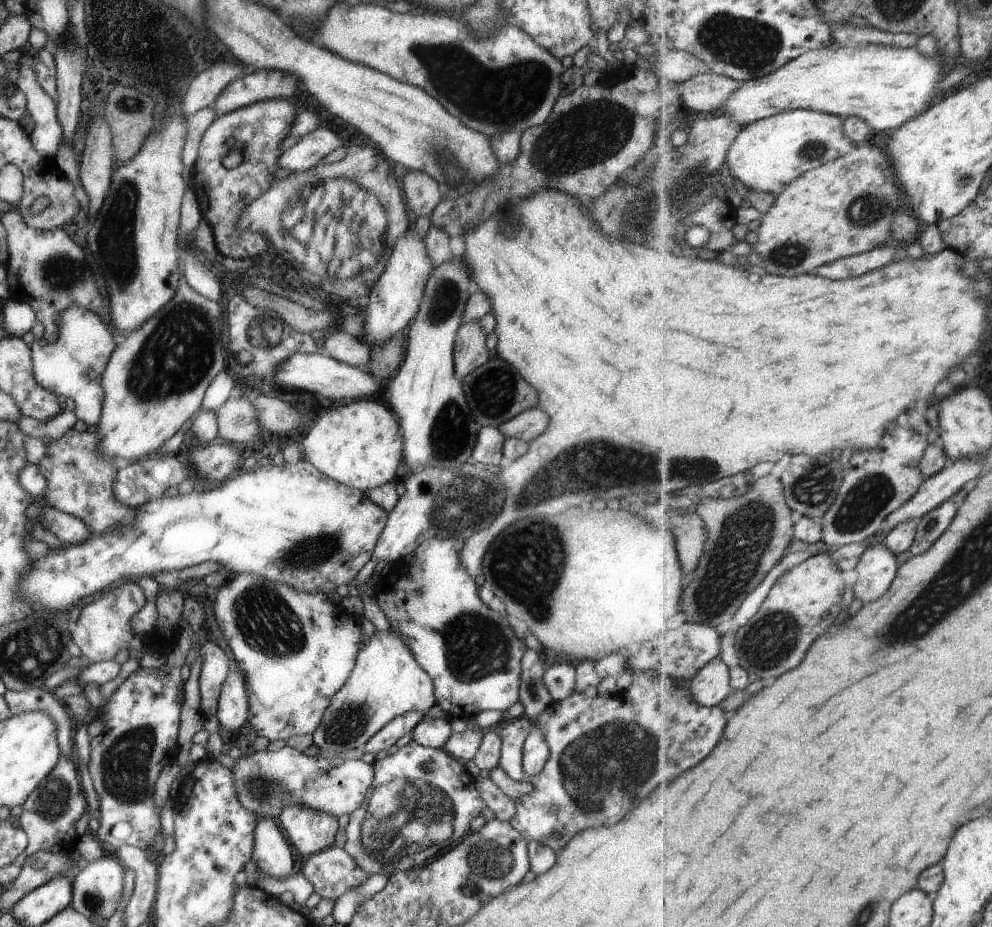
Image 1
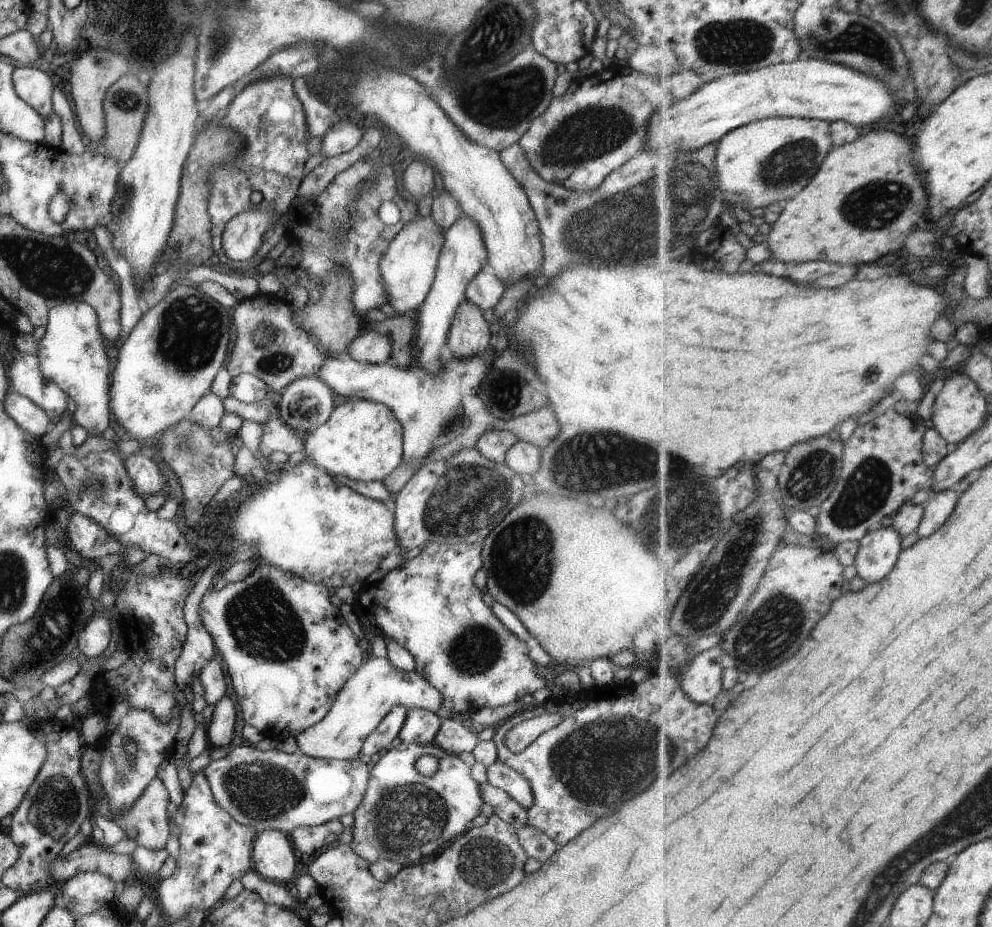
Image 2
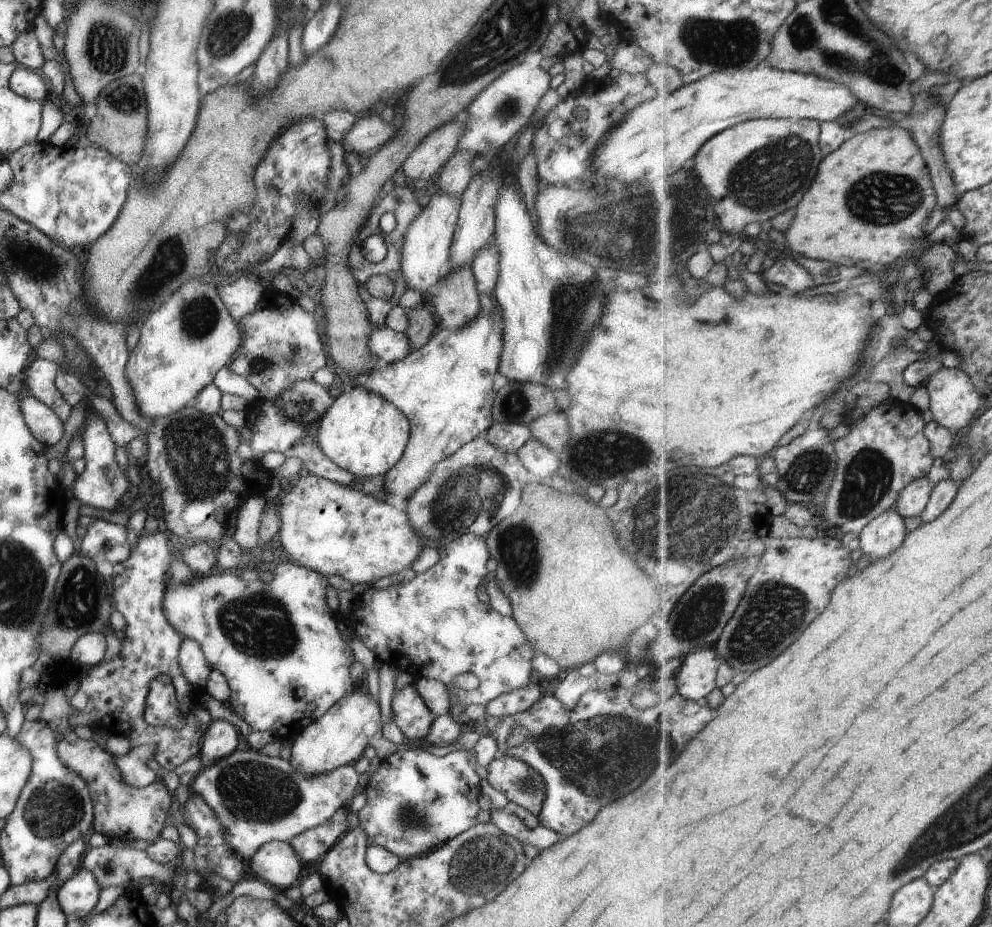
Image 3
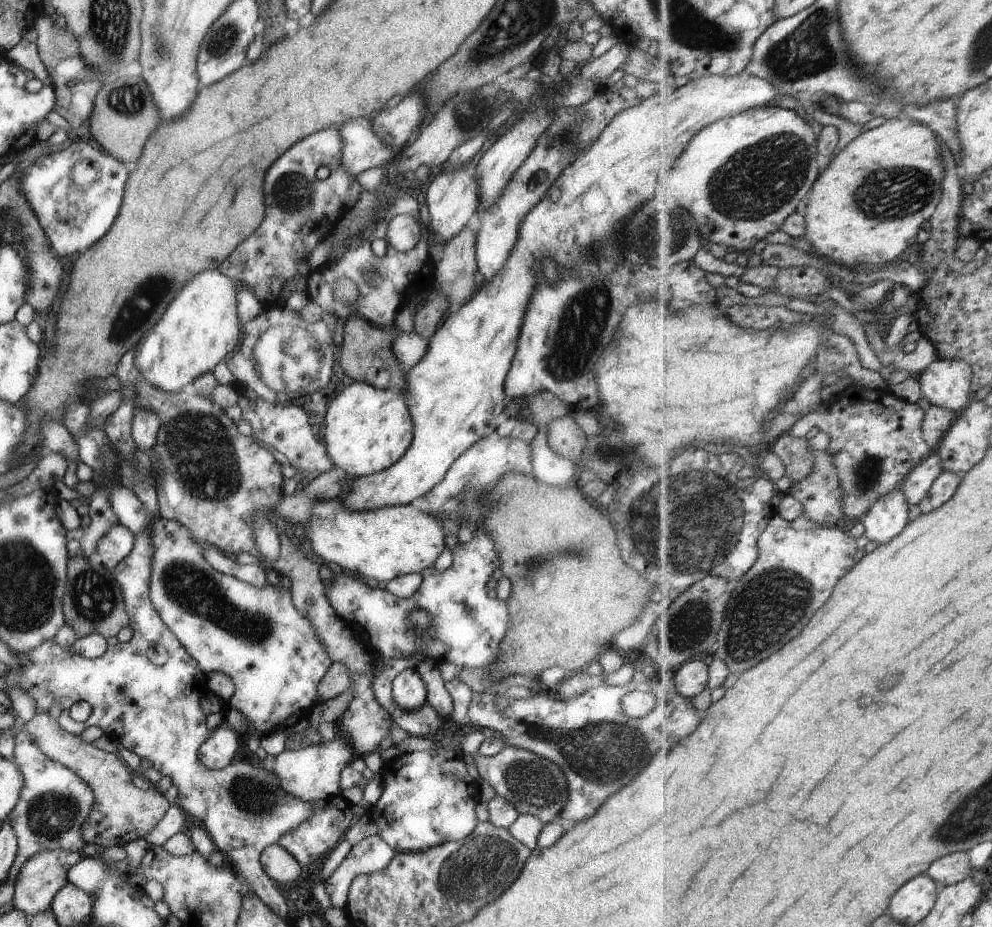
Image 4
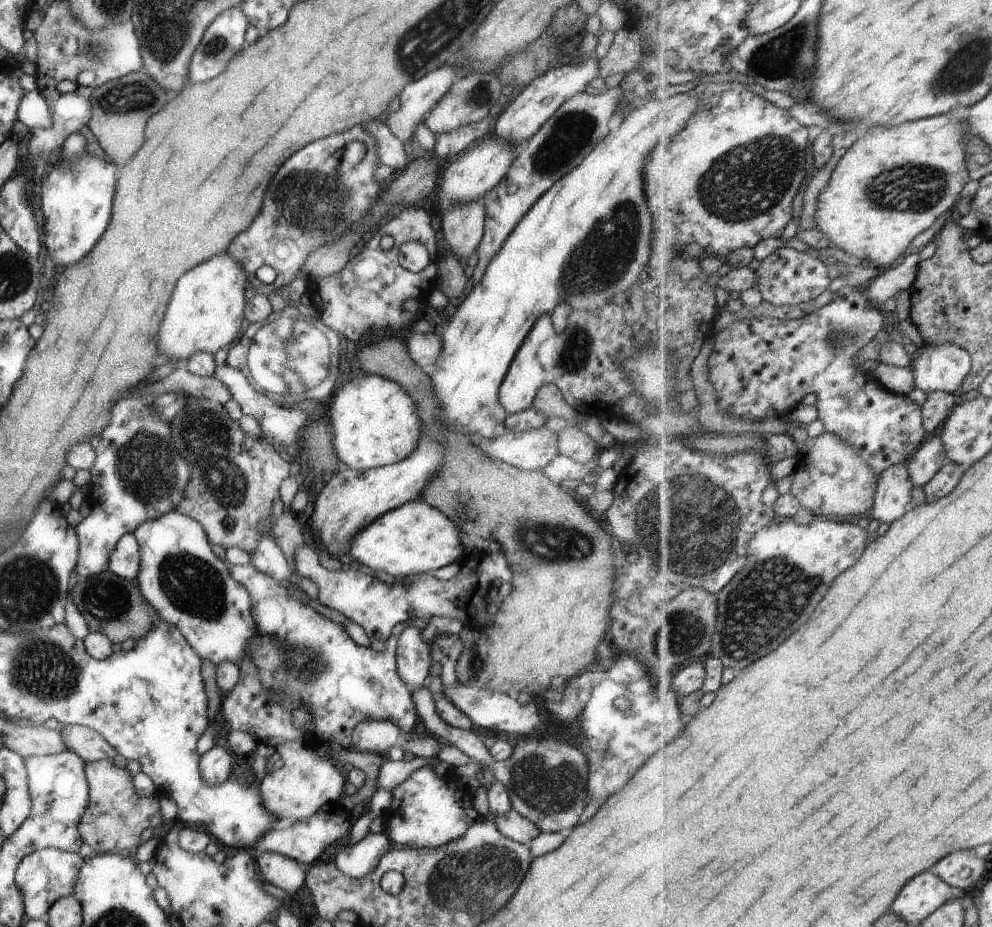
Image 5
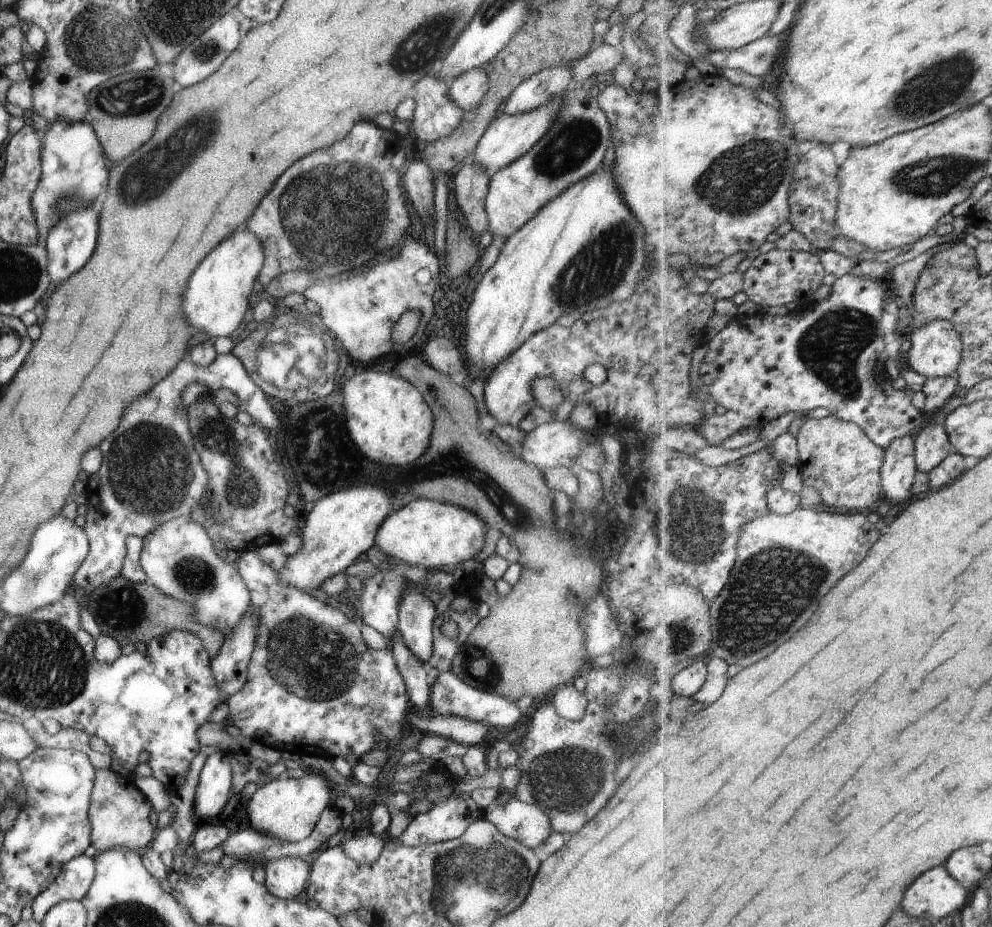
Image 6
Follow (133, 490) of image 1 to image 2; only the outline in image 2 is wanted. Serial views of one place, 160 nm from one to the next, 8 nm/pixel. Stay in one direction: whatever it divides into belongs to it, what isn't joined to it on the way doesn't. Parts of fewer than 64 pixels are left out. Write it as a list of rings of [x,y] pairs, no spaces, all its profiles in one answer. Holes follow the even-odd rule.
[[[140,451],[123,456],[123,463],[139,496],[153,495],[165,483],[164,475],[159,472],[165,469],[165,465],[146,458]]]

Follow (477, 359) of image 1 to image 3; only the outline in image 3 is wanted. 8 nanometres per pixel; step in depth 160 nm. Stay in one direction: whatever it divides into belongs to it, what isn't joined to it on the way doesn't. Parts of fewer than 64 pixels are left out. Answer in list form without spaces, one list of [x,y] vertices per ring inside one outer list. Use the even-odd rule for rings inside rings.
[[[470,265],[441,276],[435,288],[437,292],[432,301],[437,328],[457,330],[475,320],[475,316],[480,313],[478,292]]]

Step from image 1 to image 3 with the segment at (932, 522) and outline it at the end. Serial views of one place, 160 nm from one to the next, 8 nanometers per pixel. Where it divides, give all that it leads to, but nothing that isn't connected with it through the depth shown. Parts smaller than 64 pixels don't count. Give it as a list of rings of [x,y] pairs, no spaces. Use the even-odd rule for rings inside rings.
[[[951,478],[940,481],[934,486],[929,505],[925,508],[925,511],[917,518],[905,518],[905,528],[909,532],[909,530],[919,528],[925,522],[939,518],[951,506],[955,496],[957,496],[957,486],[951,482]]]

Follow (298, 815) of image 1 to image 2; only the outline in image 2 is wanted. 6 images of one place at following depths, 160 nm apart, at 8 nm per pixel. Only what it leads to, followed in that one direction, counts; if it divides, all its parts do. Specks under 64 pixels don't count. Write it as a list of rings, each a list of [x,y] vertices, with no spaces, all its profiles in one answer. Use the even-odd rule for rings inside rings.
[[[331,819],[316,827],[297,827],[288,836],[292,847],[301,854],[311,854],[339,838],[344,827],[339,819]]]

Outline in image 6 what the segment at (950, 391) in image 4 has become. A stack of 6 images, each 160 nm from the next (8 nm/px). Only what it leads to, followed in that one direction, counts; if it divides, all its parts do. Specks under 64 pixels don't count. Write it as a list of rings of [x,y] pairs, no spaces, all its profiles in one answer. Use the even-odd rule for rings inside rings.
[[[935,319],[929,324],[910,328],[907,334],[911,349],[907,356],[909,367],[925,378],[956,376],[964,358],[964,341],[957,332],[956,326],[947,319]]]

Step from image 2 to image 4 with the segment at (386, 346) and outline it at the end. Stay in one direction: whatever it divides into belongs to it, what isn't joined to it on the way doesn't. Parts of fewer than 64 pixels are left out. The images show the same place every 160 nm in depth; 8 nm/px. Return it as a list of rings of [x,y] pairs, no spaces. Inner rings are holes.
[[[414,330],[399,333],[389,346],[390,353],[398,364],[403,364],[405,370],[417,364],[427,350],[428,339],[421,338]]]

